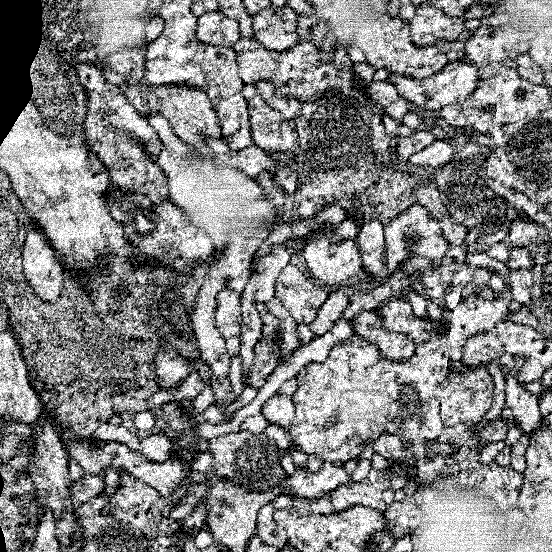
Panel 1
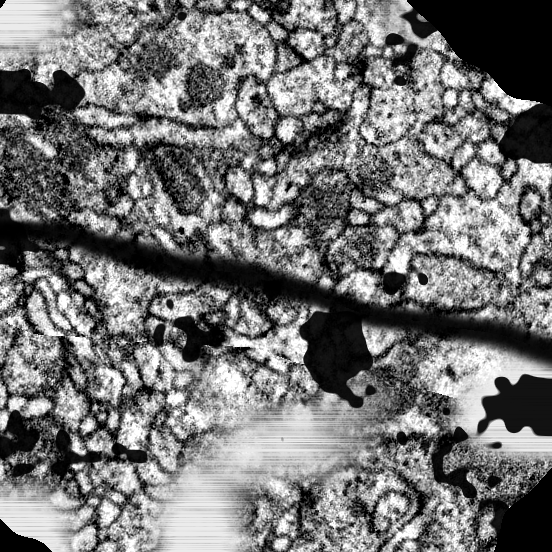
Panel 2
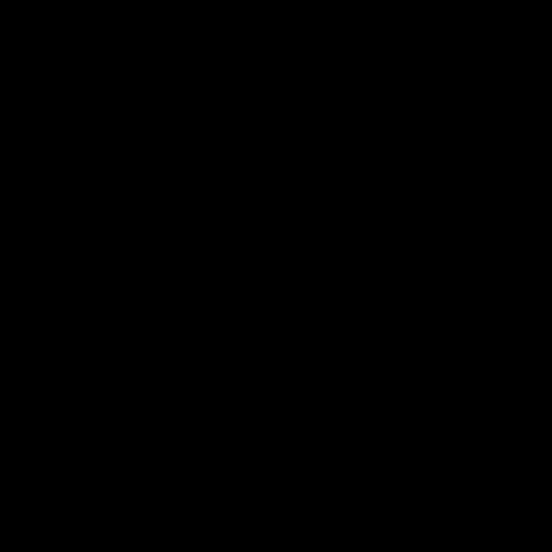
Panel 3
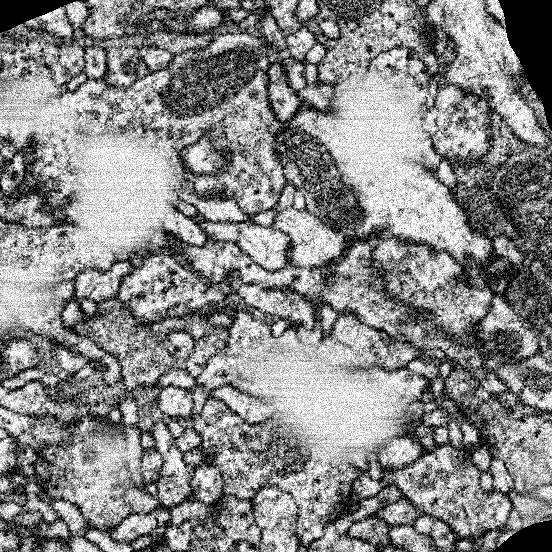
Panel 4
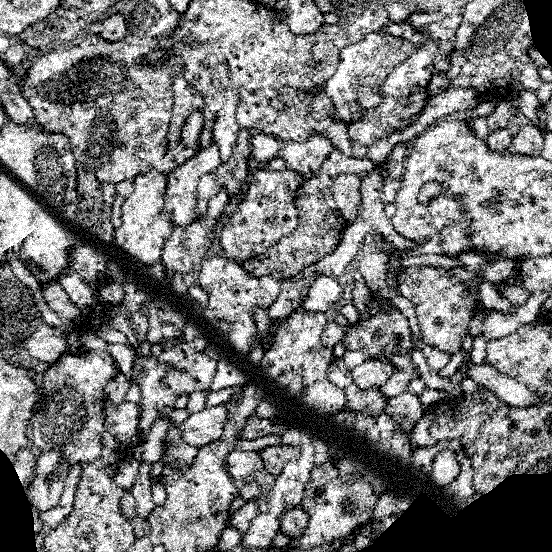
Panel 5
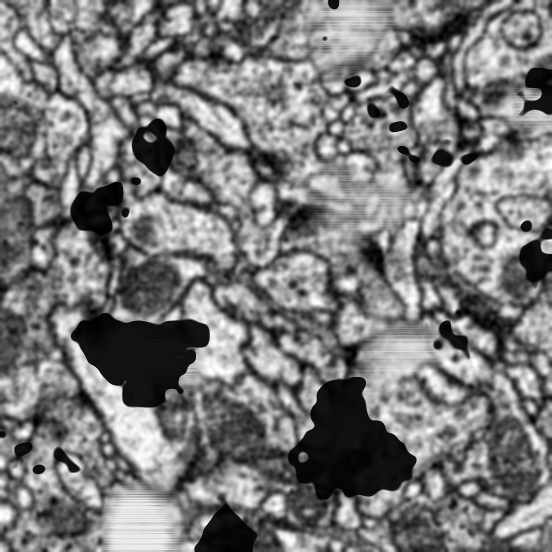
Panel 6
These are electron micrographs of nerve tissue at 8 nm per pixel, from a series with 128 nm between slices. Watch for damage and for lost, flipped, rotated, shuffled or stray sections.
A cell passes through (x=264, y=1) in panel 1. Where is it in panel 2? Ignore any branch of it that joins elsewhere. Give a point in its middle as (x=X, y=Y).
(x=470, y=129)

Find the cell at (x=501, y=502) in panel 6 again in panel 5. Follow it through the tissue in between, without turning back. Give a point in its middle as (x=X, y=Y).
(x=301, y=16)

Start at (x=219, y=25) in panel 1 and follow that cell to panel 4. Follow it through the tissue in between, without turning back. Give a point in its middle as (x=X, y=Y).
(x=400, y=451)

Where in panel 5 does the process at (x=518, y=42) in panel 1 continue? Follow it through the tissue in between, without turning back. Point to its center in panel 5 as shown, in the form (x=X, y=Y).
(x=505, y=445)

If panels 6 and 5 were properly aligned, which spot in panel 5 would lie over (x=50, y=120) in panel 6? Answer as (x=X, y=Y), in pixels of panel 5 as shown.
(x=105, y=417)

